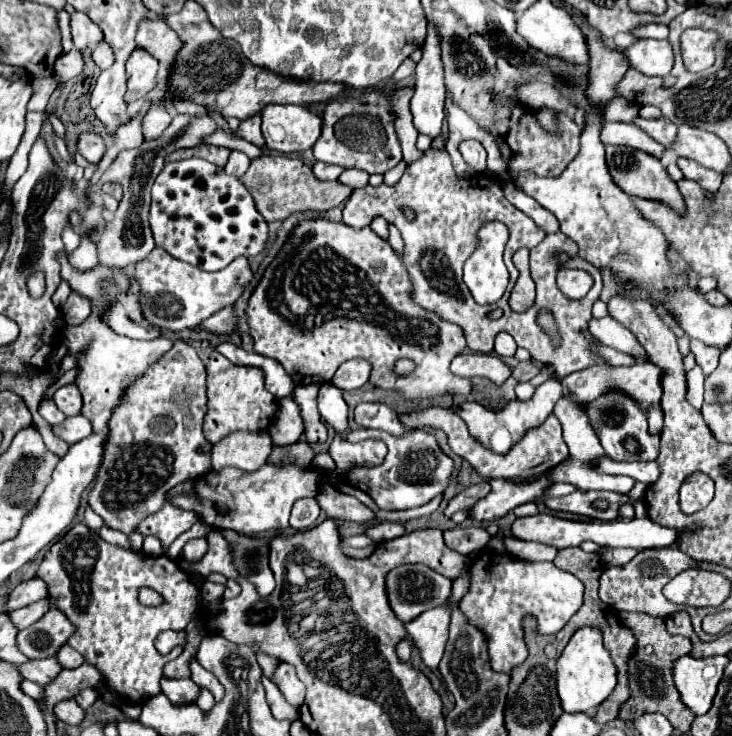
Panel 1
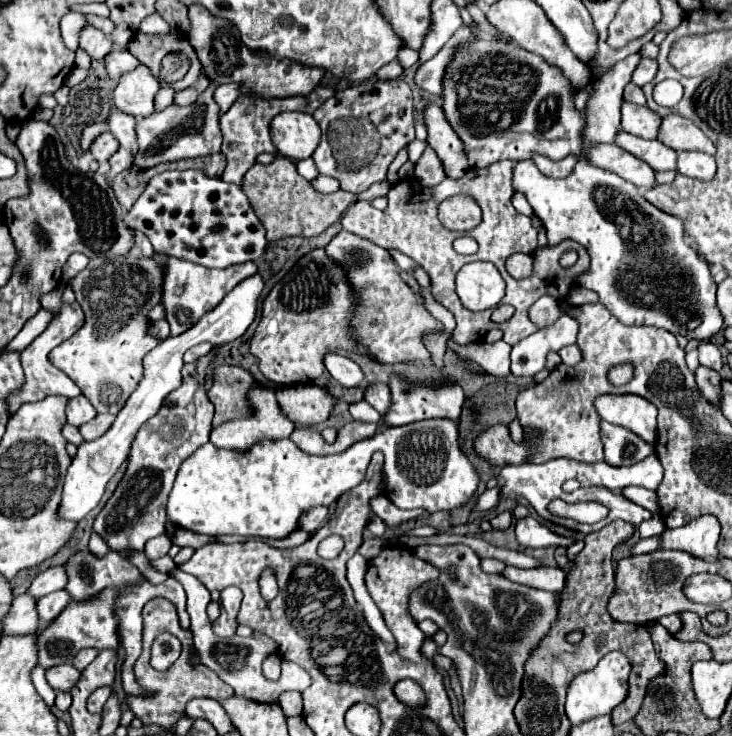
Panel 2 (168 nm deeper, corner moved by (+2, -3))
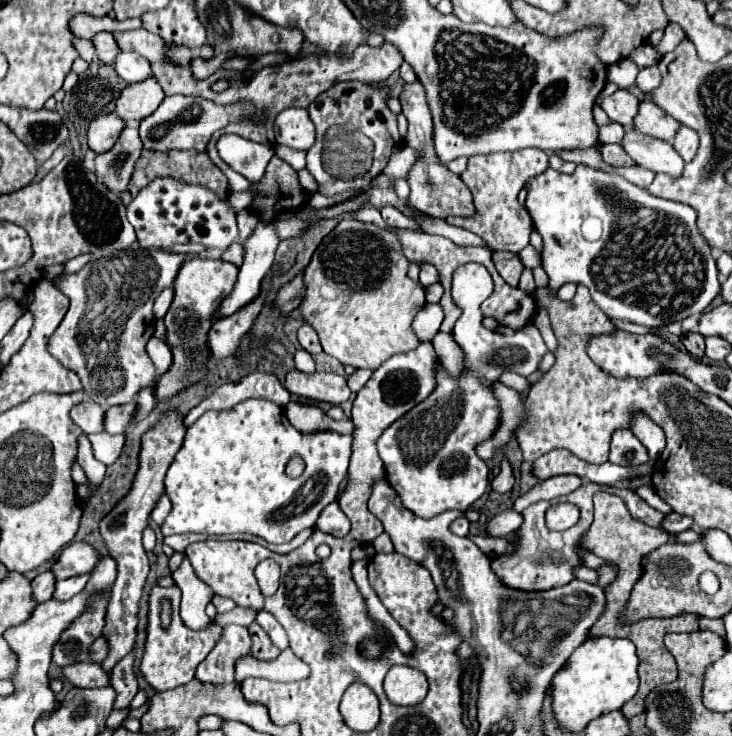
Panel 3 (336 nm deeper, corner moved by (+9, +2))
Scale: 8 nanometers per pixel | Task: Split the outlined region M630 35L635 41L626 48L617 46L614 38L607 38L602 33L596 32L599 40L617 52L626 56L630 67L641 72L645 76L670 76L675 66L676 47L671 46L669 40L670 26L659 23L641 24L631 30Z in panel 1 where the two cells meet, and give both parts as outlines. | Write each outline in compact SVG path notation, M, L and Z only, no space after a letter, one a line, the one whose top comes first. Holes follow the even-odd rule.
M659 23L641 24L635 26L634 30L631 30L630 35L635 38L635 40L643 38L658 40L669 39L670 26Z
M596 32L599 40L617 52L622 52L626 56L626 61L630 67L641 72L645 76L670 76L673 66L675 66L676 47L671 46L669 39L651 39L643 38L635 40L630 46L621 48L614 42L614 38L607 38L602 33Z

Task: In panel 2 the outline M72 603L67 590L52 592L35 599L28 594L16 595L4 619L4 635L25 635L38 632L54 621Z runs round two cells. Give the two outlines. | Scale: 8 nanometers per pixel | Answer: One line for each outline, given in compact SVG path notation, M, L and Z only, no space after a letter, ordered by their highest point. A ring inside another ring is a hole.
M67 590L46 594L37 601L37 613L39 617L39 629L44 629L46 625L54 621L72 603L72 597Z
M28 594L16 595L4 619L4 635L25 635L38 632L37 601Z

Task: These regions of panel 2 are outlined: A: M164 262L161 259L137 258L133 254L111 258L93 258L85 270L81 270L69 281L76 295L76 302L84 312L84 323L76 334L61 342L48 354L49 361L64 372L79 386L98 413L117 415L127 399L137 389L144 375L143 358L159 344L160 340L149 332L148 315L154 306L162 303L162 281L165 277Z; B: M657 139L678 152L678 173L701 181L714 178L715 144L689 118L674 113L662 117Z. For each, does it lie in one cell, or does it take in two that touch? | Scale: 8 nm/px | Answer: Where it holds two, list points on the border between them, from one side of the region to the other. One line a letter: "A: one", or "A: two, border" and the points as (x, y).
A: one
B: two, border (678, 152), (696, 149), (713, 155)

